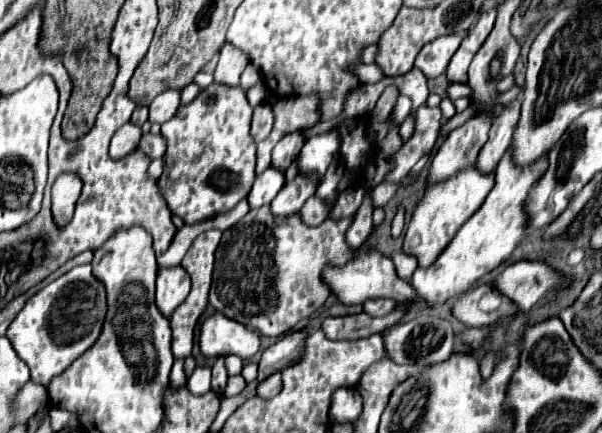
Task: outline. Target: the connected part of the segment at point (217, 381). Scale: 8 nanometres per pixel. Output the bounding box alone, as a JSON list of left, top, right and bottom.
[212,357,228,393]

